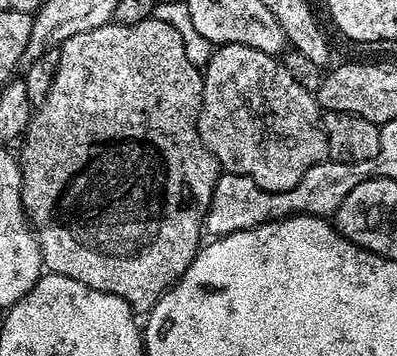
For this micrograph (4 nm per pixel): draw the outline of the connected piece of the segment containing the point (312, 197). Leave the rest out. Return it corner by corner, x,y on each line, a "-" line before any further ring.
377,157
363,160
361,163
339,163
332,159
320,161
299,179
299,183
287,191
279,192
262,189
249,176
222,172
216,181
215,191
212,192
203,229
208,236
218,237
237,233
239,230
253,229
255,226
285,217
331,217
359,183
372,177
381,177
381,169
377,169

